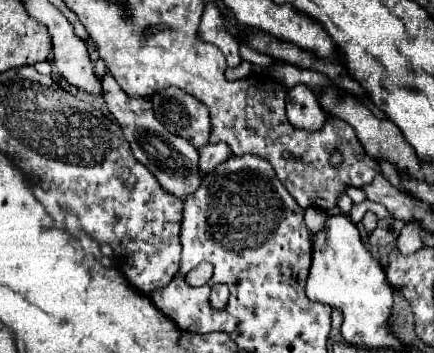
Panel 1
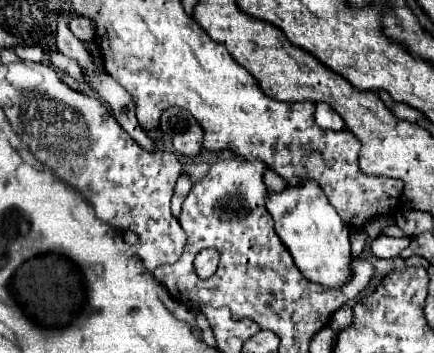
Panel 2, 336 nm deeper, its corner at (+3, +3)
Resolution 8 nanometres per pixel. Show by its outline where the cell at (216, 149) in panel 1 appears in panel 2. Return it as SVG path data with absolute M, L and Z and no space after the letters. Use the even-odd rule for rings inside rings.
M181 173L181 177L177 179L177 185L175 185L175 195L173 195L173 203L171 203L171 209L173 209L173 215L179 217L179 211L181 211L181 205L185 201L185 197L189 195L191 191L191 179L187 173Z

